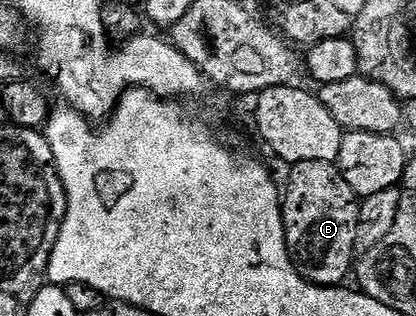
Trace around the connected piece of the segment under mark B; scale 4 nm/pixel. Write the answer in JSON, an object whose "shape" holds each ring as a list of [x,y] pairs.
{"shape":[[[302,161],[291,164],[289,171],[292,172],[288,175],[288,188],[285,186],[282,191],[282,206],[286,245],[292,263],[296,266],[296,272],[307,283],[317,283],[319,287],[339,287],[345,282],[347,275],[349,278],[353,274],[354,260],[358,255],[355,245],[360,209],[358,197],[352,192],[350,185],[346,185],[335,163]]]}

